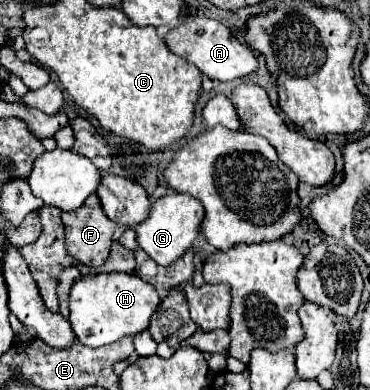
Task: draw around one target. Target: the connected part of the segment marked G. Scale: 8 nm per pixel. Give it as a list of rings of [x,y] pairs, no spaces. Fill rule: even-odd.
[[[169,193],[151,203],[151,213],[147,221],[141,221],[135,227],[139,247],[159,265],[171,265],[187,249],[191,249],[193,239],[199,235],[199,225],[203,221],[203,205],[189,193]]]

